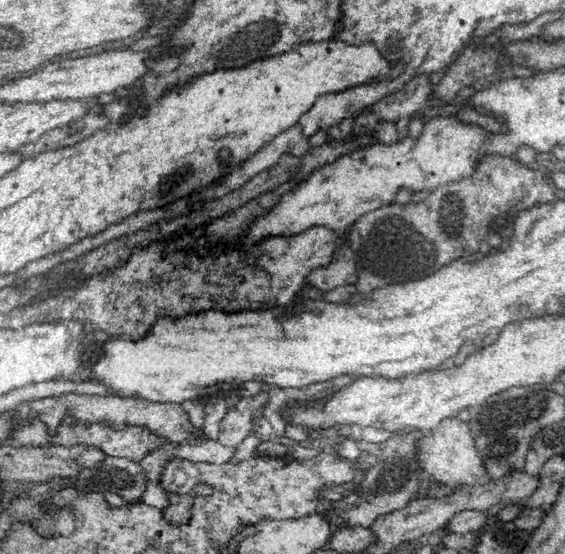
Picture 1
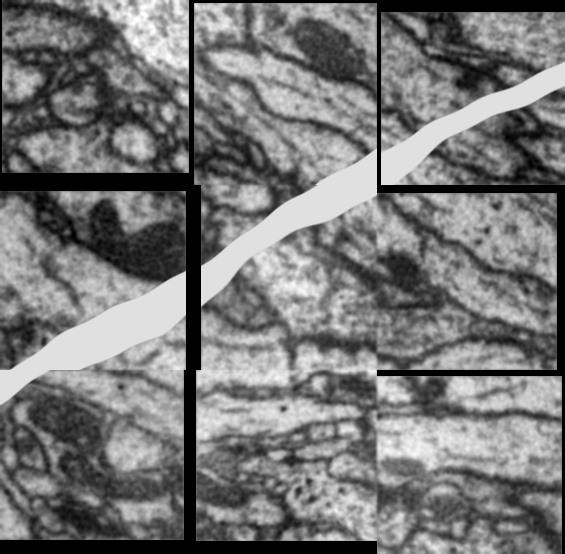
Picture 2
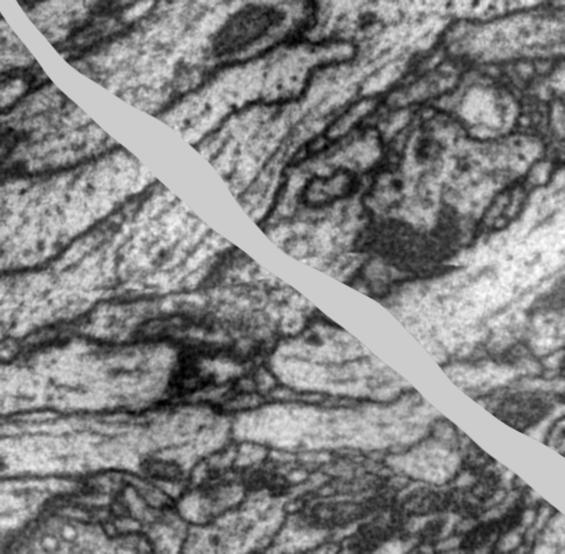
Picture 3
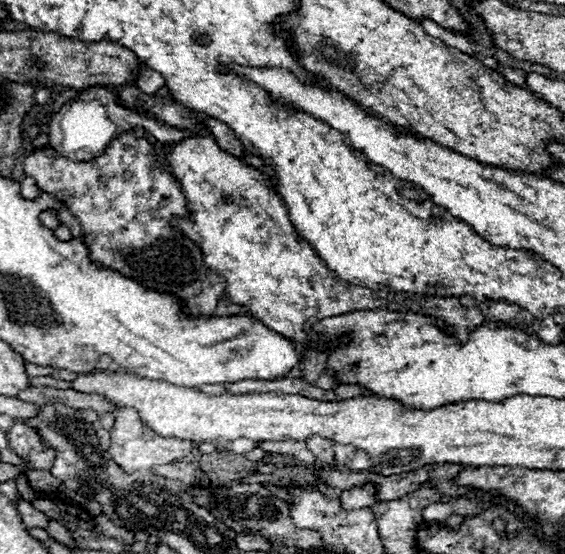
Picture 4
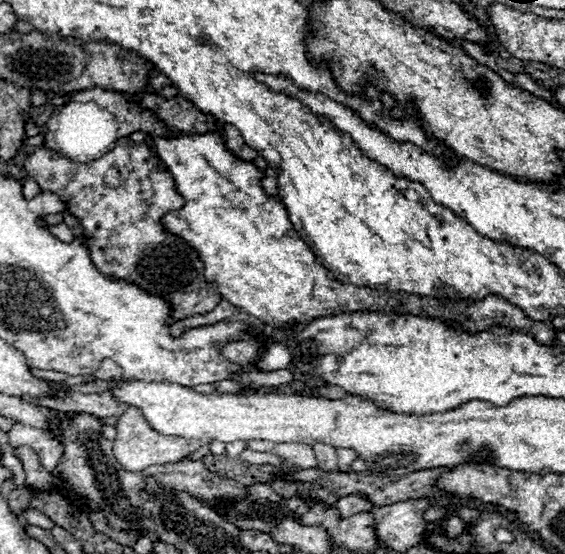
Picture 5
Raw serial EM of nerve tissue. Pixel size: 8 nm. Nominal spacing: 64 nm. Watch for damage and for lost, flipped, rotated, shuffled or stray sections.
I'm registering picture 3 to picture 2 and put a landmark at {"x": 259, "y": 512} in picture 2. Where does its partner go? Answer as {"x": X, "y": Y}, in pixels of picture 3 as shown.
{"x": 317, "y": 531}

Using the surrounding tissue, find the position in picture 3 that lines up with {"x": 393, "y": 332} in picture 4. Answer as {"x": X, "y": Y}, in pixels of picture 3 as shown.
{"x": 182, "y": 334}

